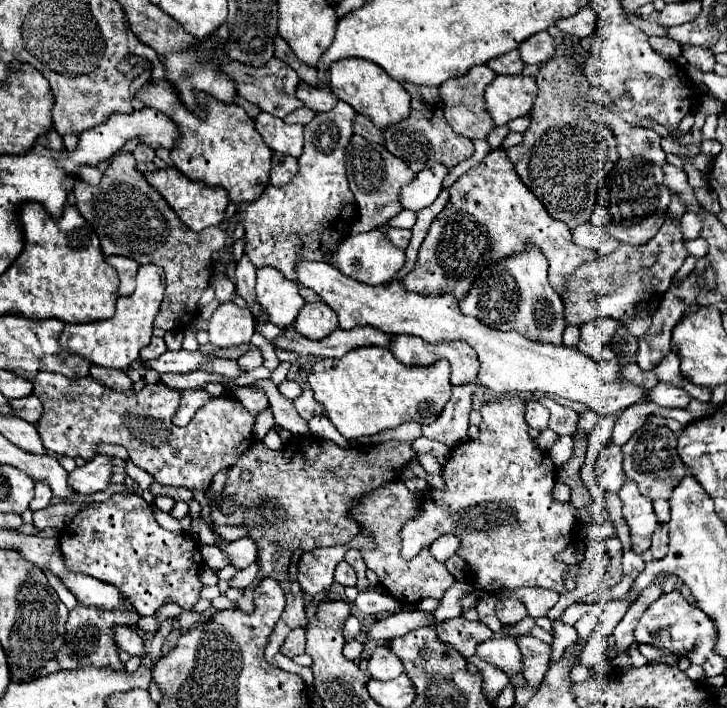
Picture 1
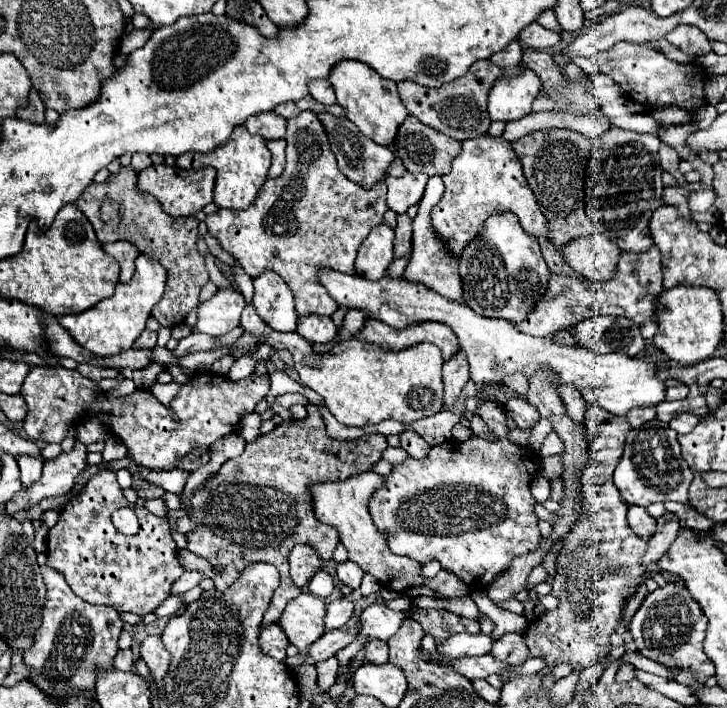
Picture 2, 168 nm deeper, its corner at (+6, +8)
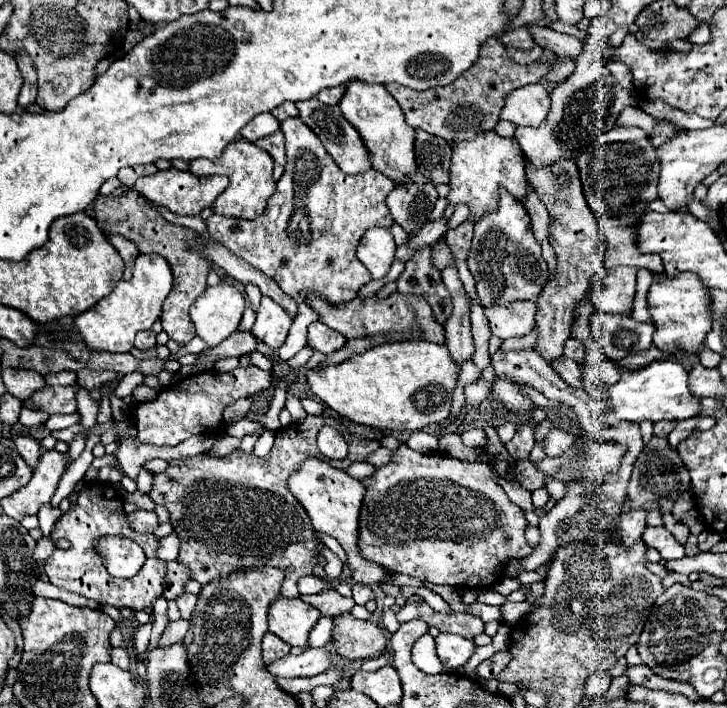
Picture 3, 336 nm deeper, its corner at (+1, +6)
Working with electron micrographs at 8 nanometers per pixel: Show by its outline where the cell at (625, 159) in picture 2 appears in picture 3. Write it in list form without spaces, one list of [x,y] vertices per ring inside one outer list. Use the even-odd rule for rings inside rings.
[[[615,125],[611,131],[603,133],[583,155],[577,157],[577,167],[587,205],[591,207],[607,237],[609,257],[605,259],[605,267],[627,265],[637,269],[645,267],[651,273],[663,273],[663,261],[659,255],[643,255],[635,247],[637,223],[647,211],[647,205],[657,199],[659,161],[647,133],[639,127]]]

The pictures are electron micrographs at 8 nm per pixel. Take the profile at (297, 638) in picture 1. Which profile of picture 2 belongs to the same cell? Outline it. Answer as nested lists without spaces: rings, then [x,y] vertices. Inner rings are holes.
[[[278,623],[274,625],[268,625],[266,629],[260,631],[260,649],[262,653],[278,659],[278,661],[284,661],[286,659],[286,647],[288,647],[288,637],[286,633],[282,631],[282,627]]]

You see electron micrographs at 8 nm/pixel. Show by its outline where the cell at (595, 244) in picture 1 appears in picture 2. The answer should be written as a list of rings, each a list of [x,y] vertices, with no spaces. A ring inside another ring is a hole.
[[[600,233],[580,235],[562,247],[562,255],[568,265],[592,281],[606,281],[614,275],[614,265],[620,257],[618,245]]]

